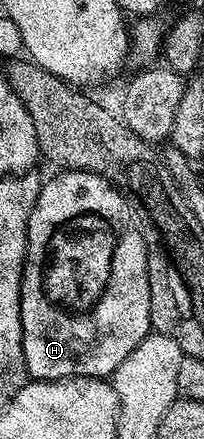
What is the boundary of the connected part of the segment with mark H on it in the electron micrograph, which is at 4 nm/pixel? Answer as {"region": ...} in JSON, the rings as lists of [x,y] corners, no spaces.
{"region":[[[62,170],[54,179],[46,178],[42,182],[41,192],[29,218],[29,243],[25,247],[25,268],[21,274],[21,340],[25,369],[30,380],[105,379],[112,376],[115,368],[150,334],[149,314],[153,311],[153,299],[149,296],[149,255],[145,252],[145,239],[133,220],[133,211],[128,202],[130,203],[130,200],[114,187],[110,180],[96,175],[94,171]]]}

